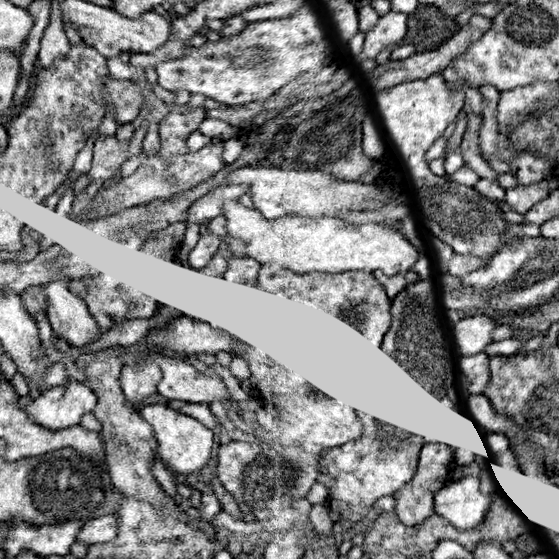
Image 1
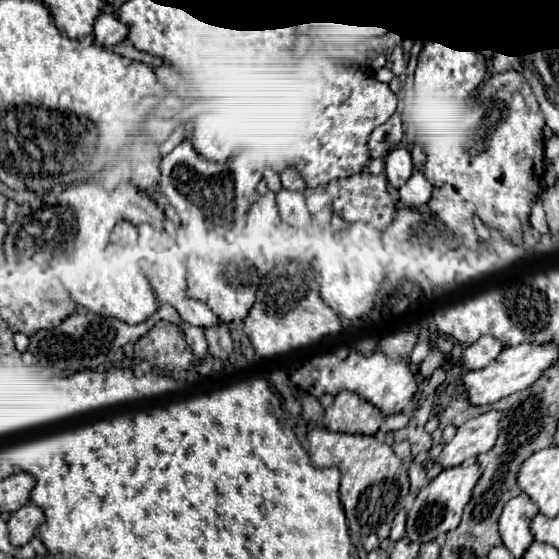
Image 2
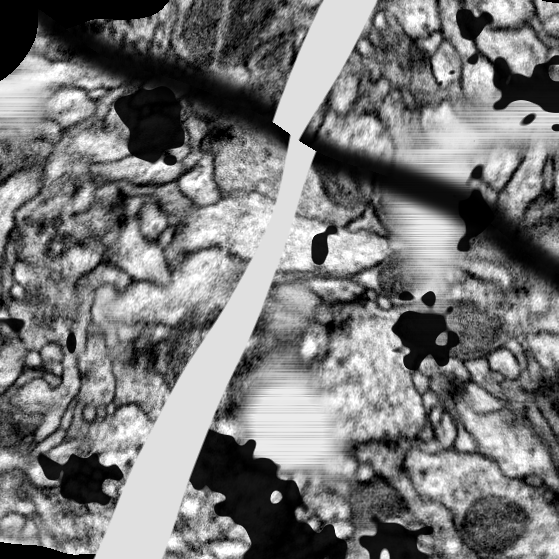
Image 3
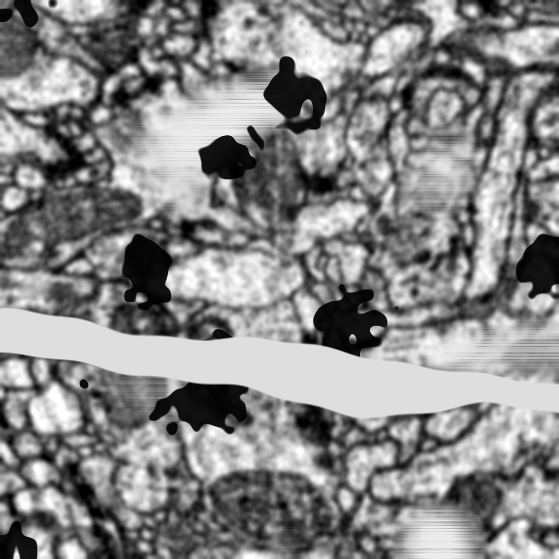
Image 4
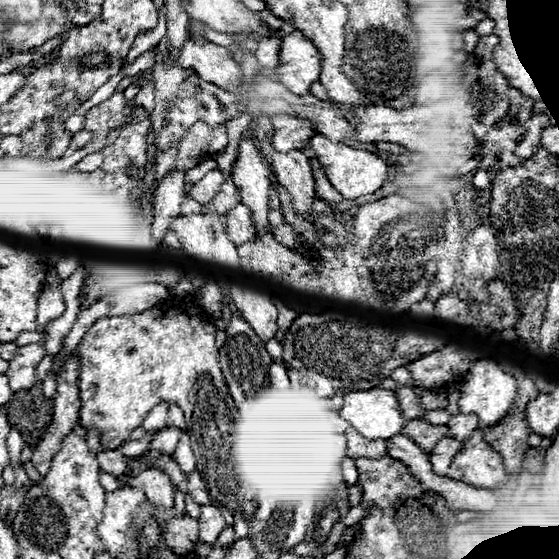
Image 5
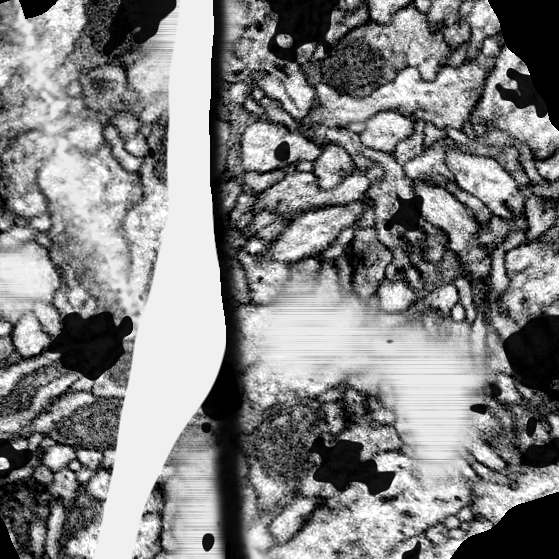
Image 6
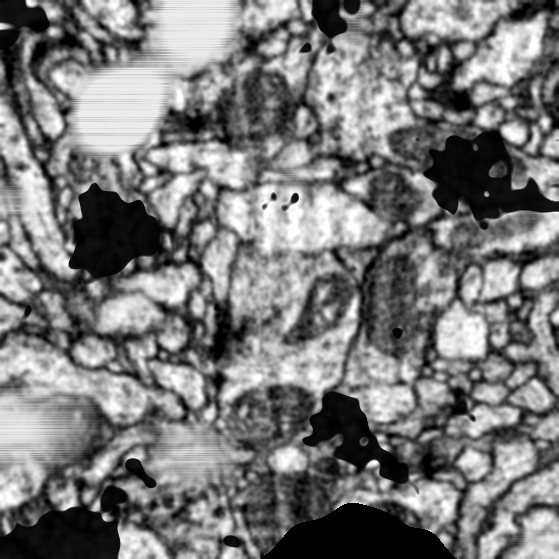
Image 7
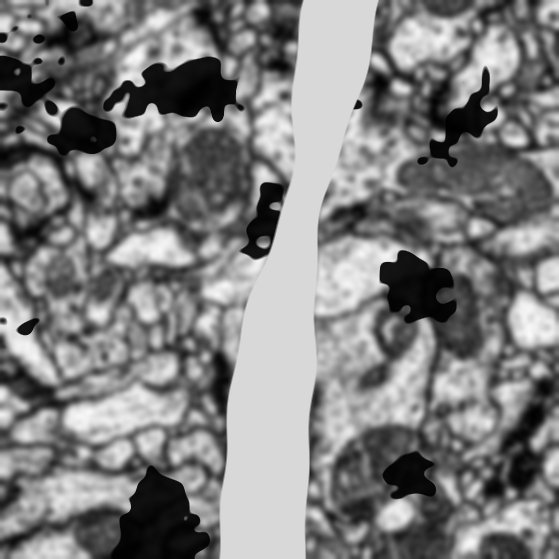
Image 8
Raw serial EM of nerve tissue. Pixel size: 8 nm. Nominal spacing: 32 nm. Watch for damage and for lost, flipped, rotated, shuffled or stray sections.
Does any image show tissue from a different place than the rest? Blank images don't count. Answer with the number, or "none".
2

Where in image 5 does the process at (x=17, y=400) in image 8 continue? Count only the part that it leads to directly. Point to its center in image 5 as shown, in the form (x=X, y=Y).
(x=220, y=9)

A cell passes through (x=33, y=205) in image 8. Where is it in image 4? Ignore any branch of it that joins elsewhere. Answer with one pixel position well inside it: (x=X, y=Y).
(x=444, y=107)

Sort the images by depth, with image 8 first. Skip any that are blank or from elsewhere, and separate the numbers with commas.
8, 4, 7, 3, 6, 5, 1

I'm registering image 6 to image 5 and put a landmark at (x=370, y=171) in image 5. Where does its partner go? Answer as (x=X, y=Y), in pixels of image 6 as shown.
(x=264, y=133)

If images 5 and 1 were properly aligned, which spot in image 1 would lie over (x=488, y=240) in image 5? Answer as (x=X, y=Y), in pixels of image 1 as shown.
(x=276, y=557)

